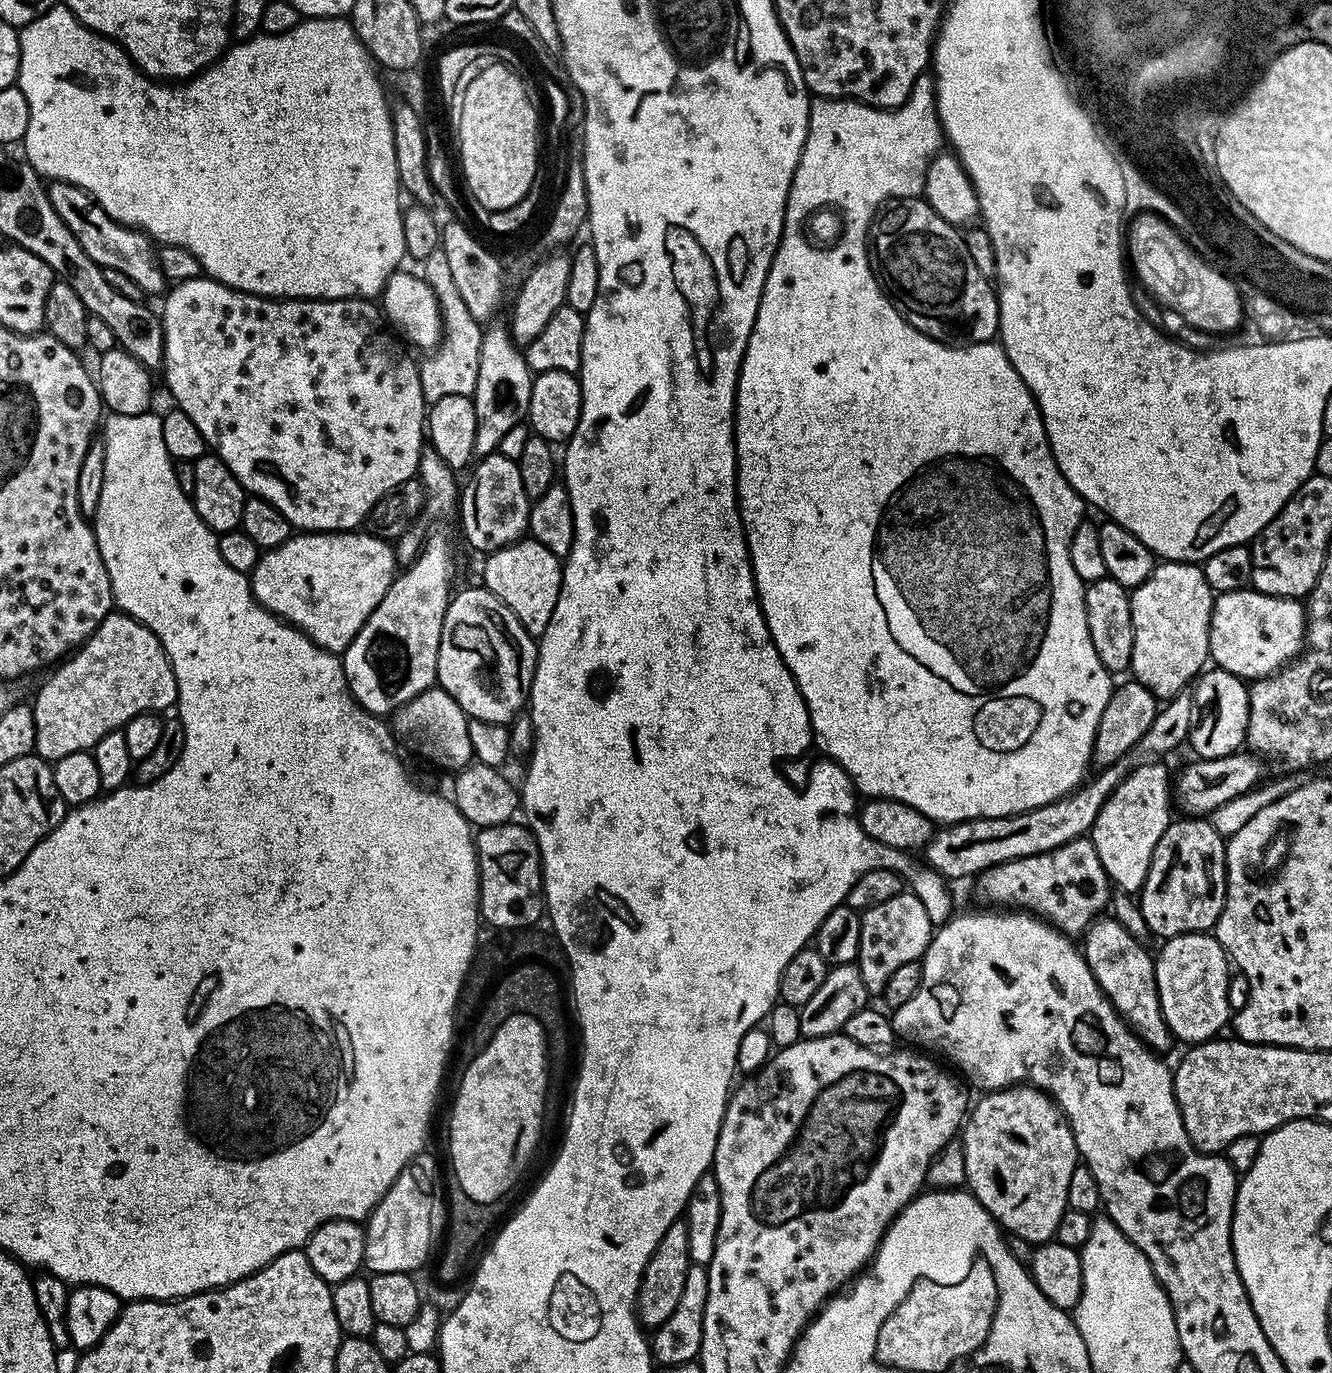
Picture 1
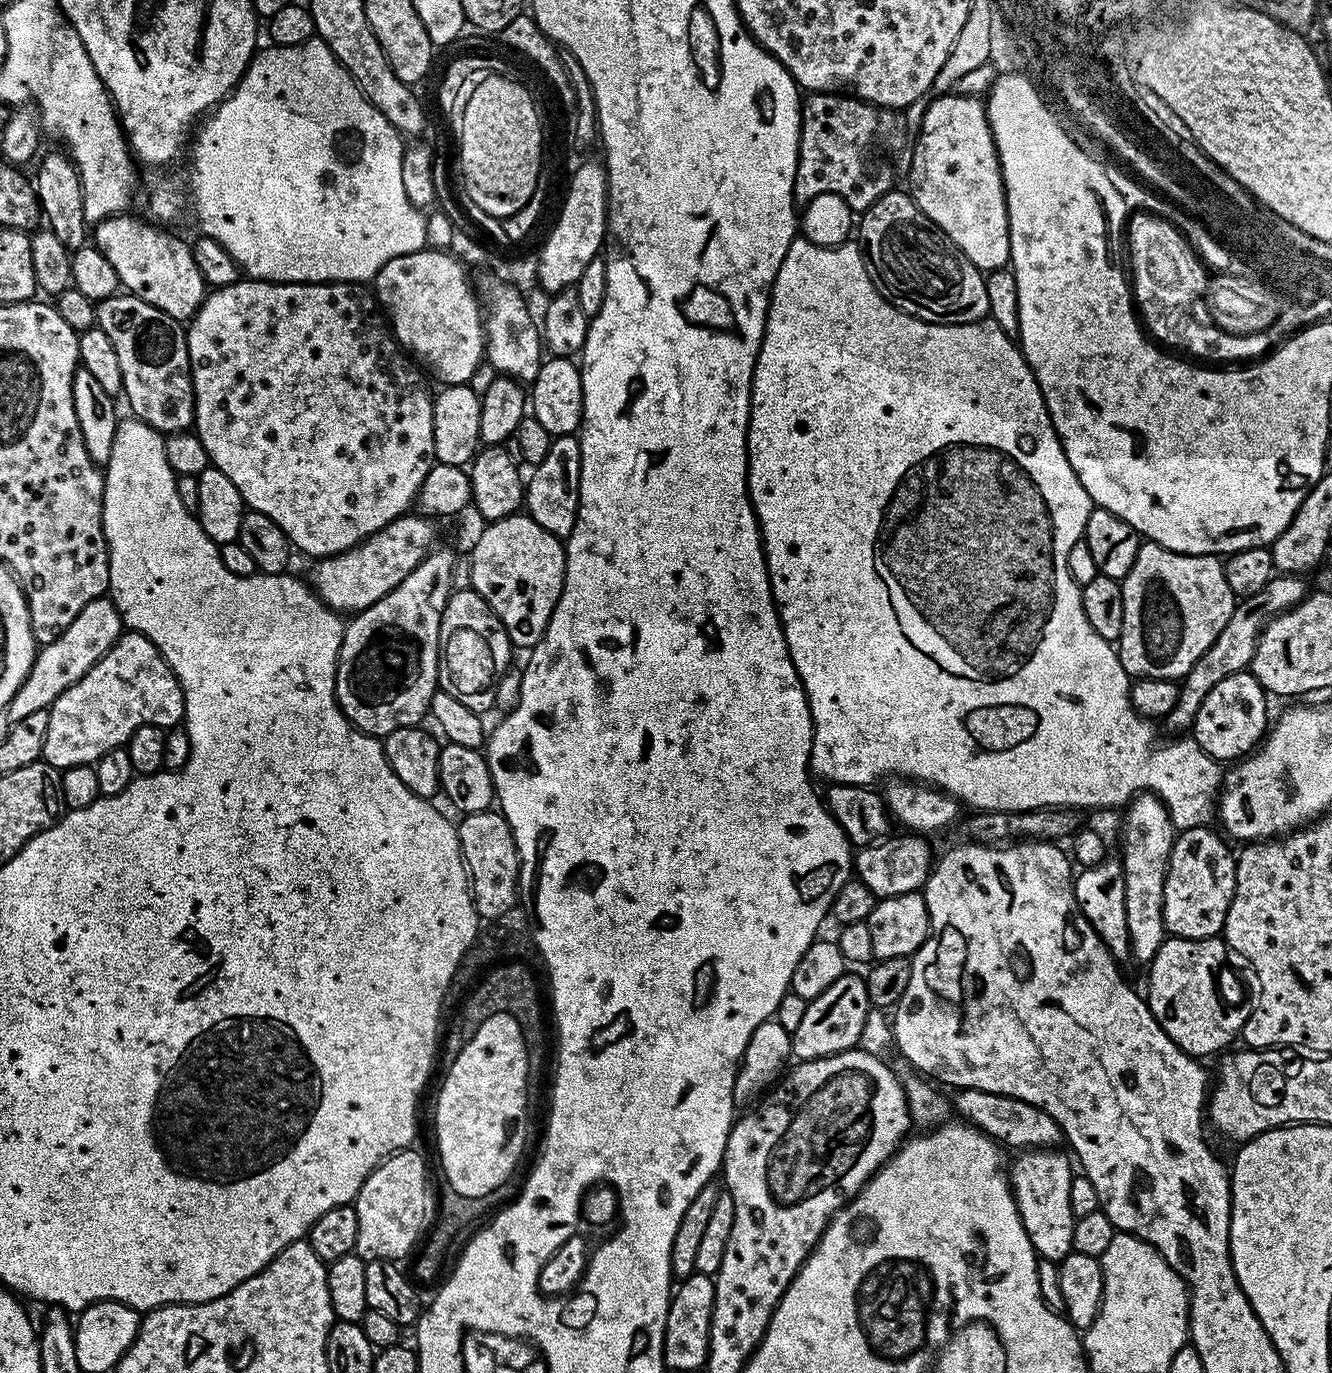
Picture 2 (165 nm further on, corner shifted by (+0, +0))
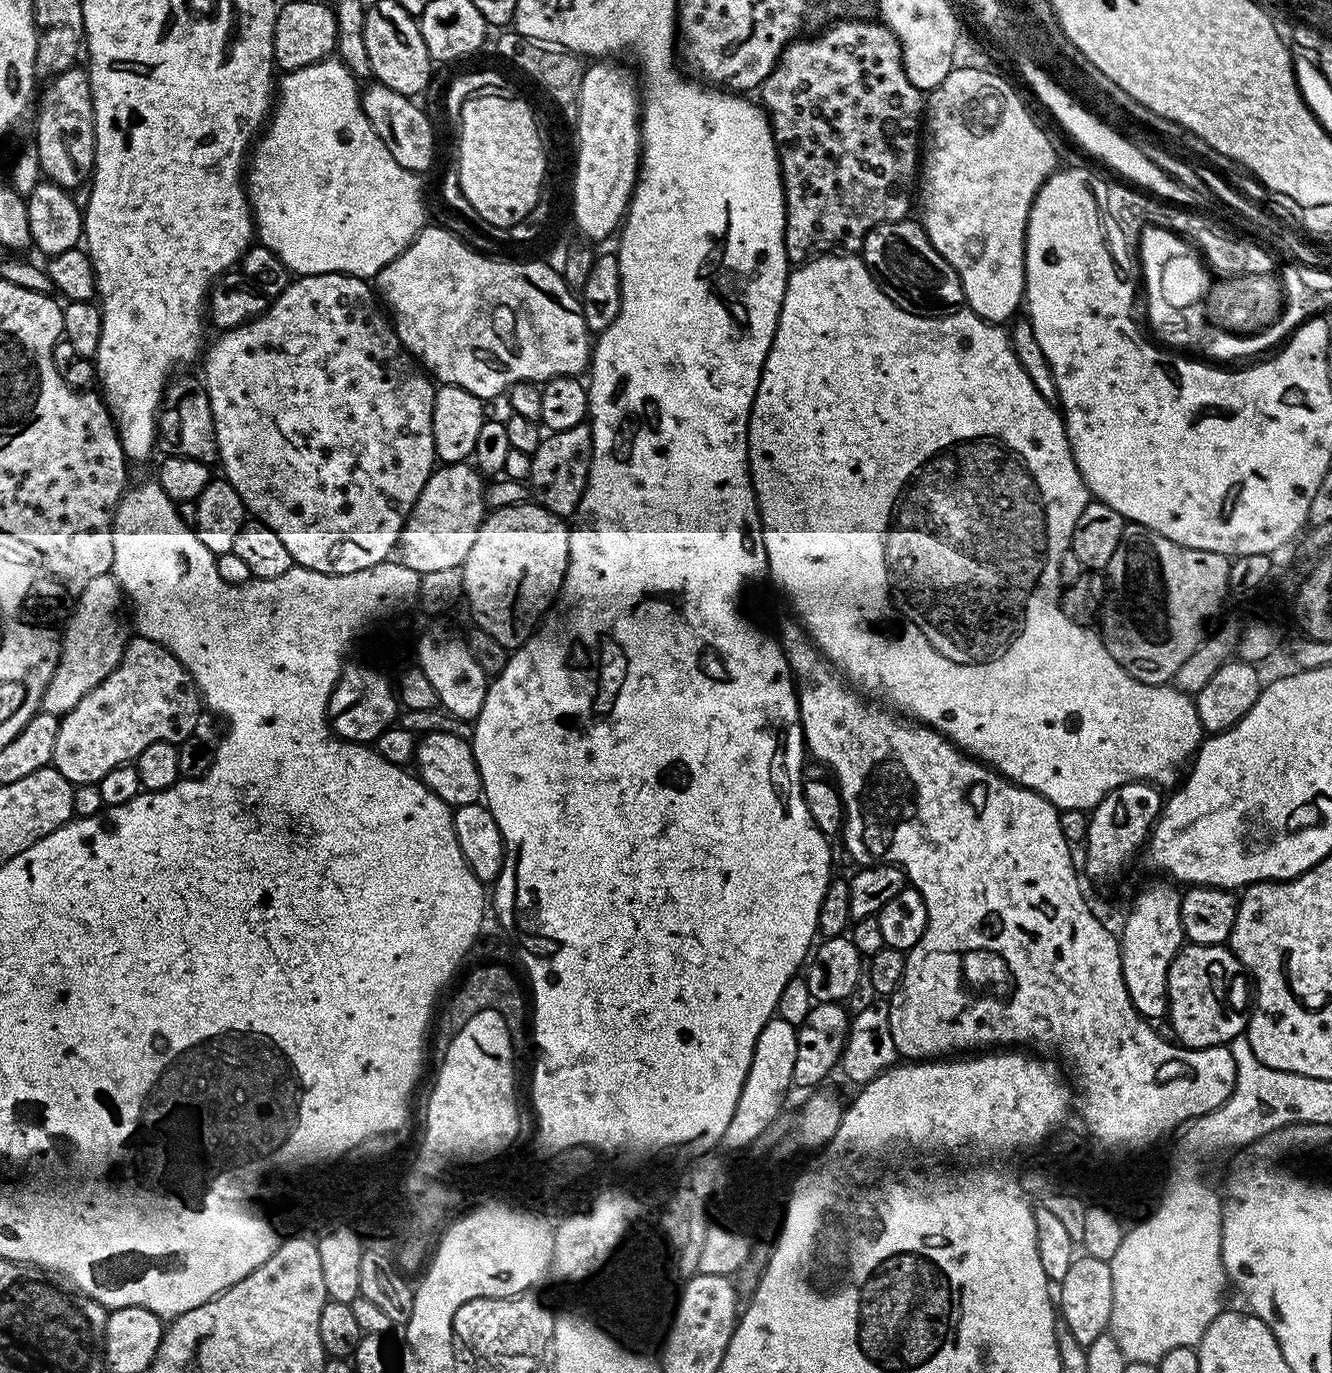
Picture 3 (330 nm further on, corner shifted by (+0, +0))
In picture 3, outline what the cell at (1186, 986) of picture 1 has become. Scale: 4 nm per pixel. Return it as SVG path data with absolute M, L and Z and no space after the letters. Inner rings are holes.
M1185 943L1177 952L1174 962L1168 971L1168 1015L1167 1023L1172 1023L1171 1035L1186 1048L1213 1048L1219 1044L1231 1045L1235 1036L1245 1035L1248 1026L1248 1016L1235 1012L1228 1005L1228 991L1236 980L1236 975L1242 972L1240 960L1232 952L1231 947L1224 944L1193 944Z

